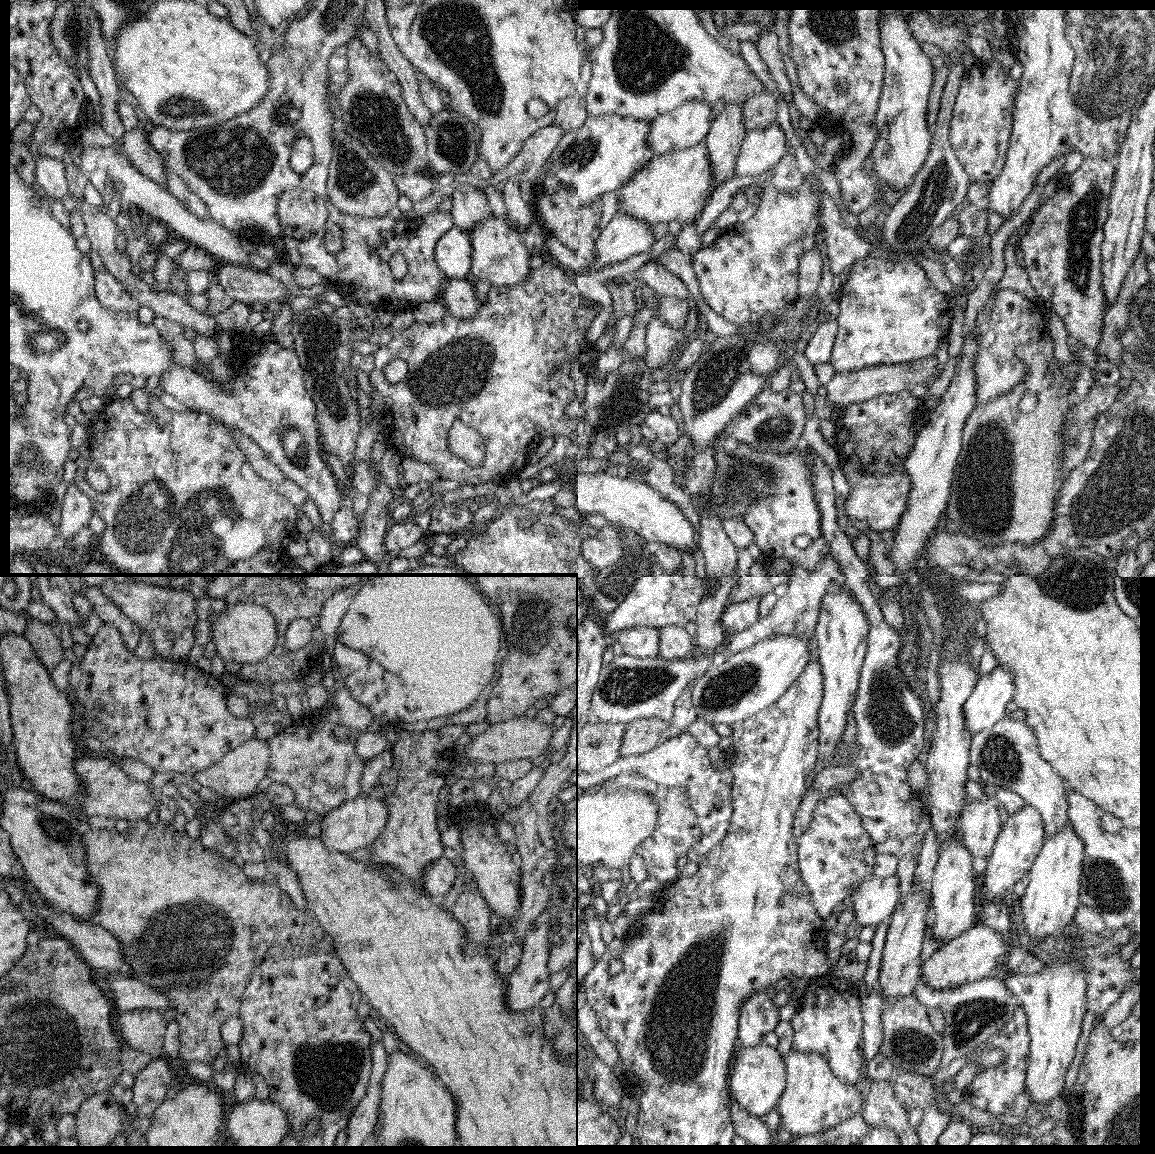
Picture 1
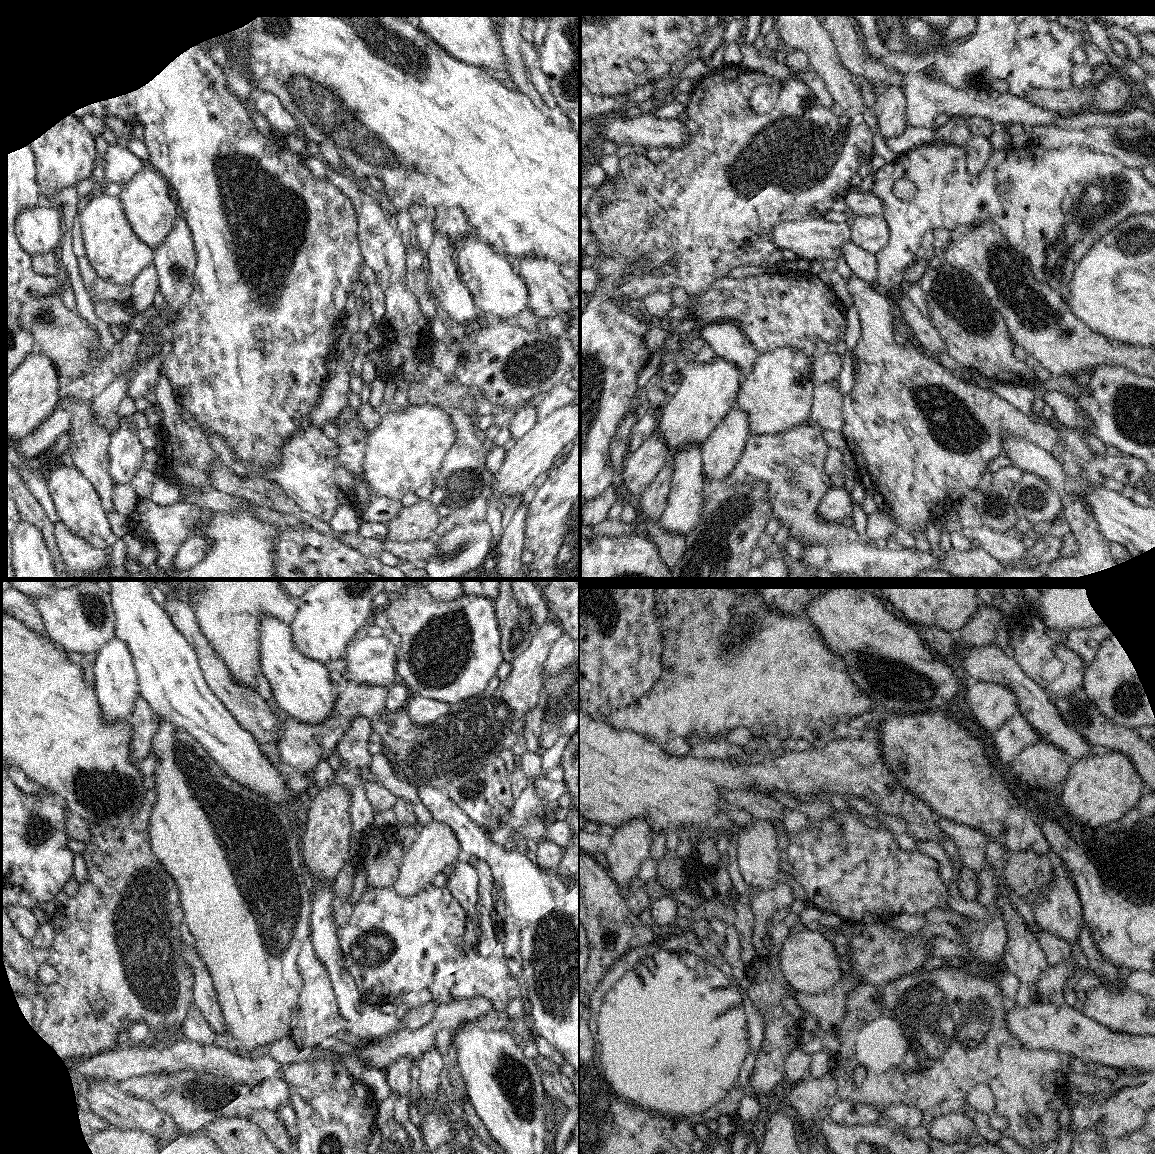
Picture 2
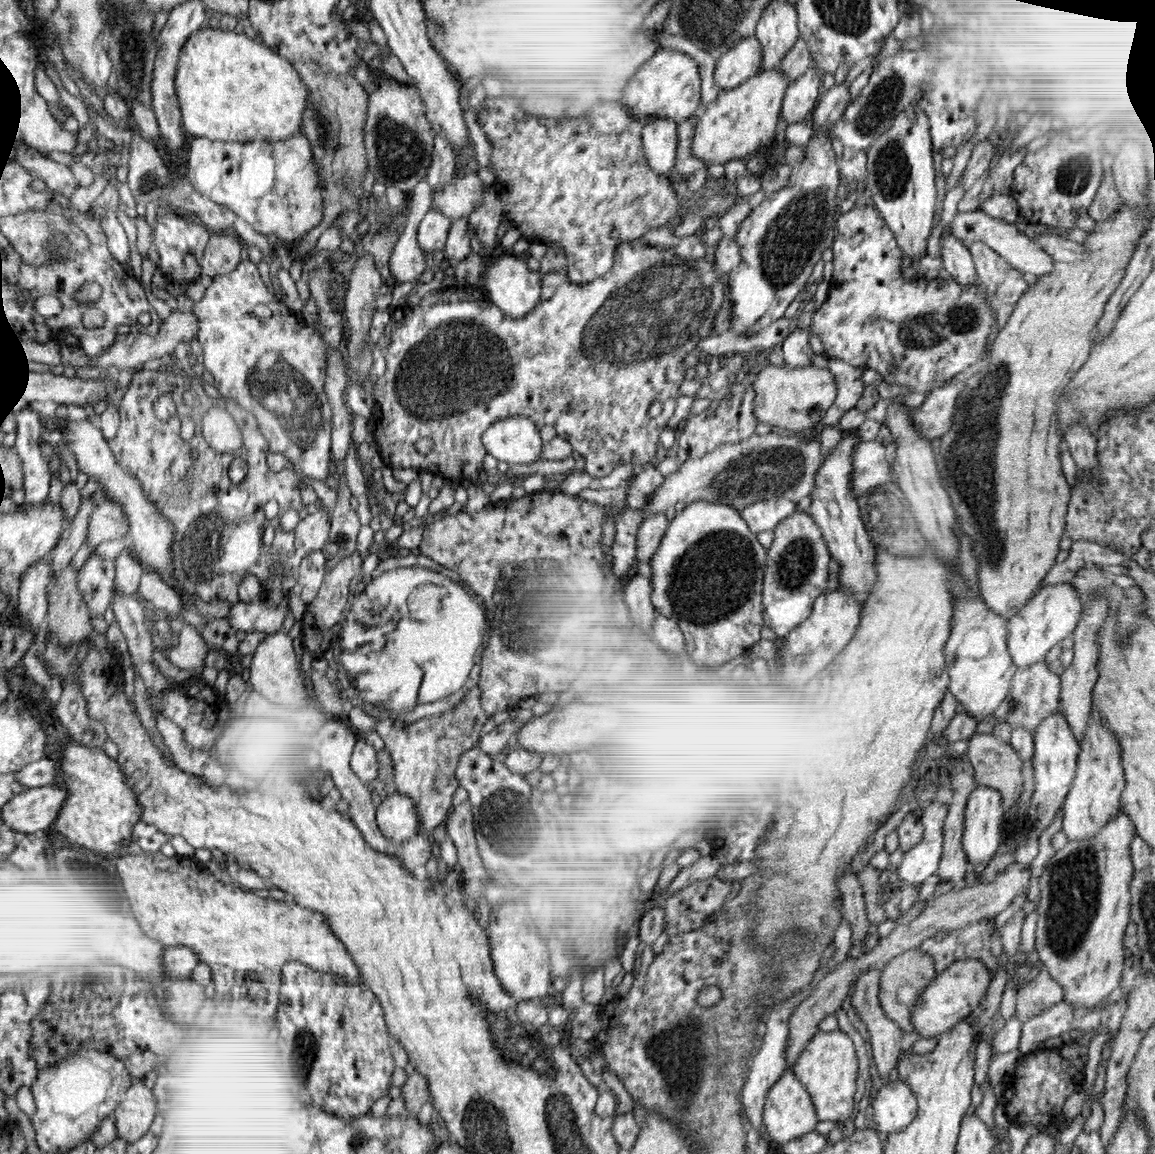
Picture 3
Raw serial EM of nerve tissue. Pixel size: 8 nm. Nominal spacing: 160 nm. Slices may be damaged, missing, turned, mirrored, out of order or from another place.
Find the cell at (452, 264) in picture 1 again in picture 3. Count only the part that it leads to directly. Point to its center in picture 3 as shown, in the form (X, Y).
(433, 232)

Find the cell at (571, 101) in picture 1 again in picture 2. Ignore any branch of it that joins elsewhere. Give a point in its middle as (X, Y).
(825, 411)

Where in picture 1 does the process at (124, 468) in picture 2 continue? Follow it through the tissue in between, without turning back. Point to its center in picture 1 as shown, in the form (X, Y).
(875, 900)

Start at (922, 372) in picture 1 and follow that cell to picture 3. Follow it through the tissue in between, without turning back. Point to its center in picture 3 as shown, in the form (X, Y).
(798, 399)

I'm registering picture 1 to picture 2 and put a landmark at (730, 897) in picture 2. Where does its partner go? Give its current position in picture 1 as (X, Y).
(293, 731)

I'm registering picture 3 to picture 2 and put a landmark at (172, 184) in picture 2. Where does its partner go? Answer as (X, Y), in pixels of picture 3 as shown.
(753, 1110)

